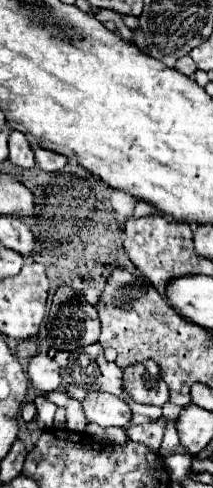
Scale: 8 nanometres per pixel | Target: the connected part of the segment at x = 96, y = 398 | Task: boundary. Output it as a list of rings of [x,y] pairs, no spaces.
[[[89,391],[81,405],[89,423],[97,423],[101,427],[109,427],[109,425],[129,427],[131,423],[129,405],[117,395],[103,391]]]

